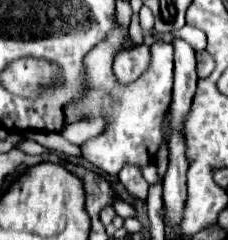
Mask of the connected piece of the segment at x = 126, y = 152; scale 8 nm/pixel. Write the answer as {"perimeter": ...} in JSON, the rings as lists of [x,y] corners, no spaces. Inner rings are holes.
{"perimeter":[[[155,42],[149,50],[151,66],[145,70],[145,74],[139,76],[139,80],[129,86],[117,84],[113,76],[111,66],[115,56],[85,56],[83,66],[87,74],[87,96],[65,106],[69,124],[79,122],[83,114],[91,118],[105,114],[109,118],[109,124],[99,136],[81,144],[81,154],[109,176],[117,176],[125,164],[137,164],[139,168],[143,168],[145,164],[149,164],[149,160],[155,162],[159,146],[163,142],[161,120],[171,102],[173,90],[173,46],[167,42]]]}

